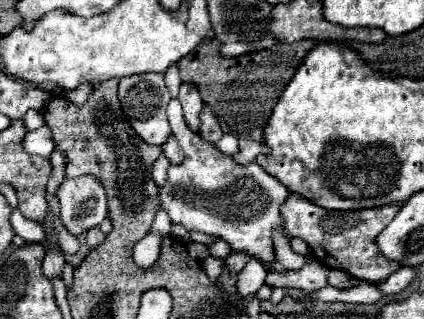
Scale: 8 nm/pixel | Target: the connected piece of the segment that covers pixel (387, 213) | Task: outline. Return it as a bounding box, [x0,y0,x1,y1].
[281,194,403,284]

